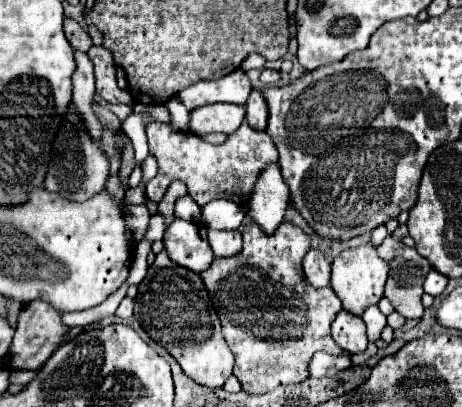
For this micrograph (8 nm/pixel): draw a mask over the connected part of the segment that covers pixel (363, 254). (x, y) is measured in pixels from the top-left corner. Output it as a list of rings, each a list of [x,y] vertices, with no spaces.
[[[364,243],[354,249],[346,249],[332,261],[330,287],[340,297],[342,307],[354,315],[362,315],[368,305],[374,305],[384,295],[384,285],[388,279],[388,261],[384,261],[372,243]]]

